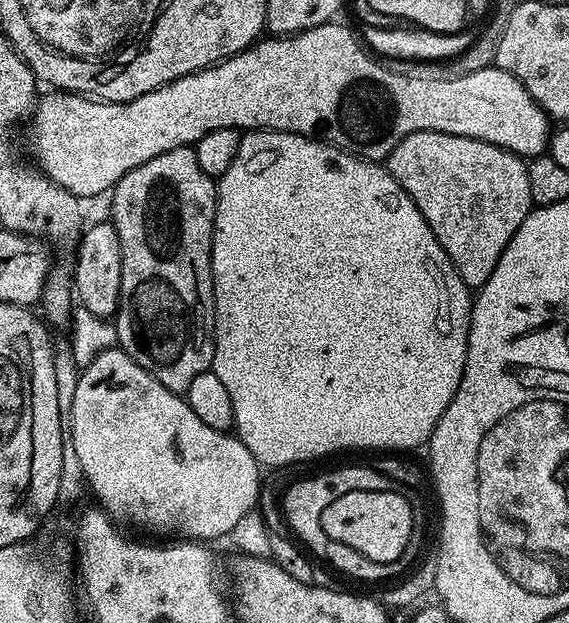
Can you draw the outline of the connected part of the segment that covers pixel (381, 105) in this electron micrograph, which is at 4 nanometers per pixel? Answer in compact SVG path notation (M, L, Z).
M334 20L324 22L321 26L304 30L298 34L262 37L235 56L222 58L220 62L216 62L214 66L208 66L206 70L197 70L194 74L188 74L179 80L168 82L167 85L155 88L130 102L102 102L92 96L84 98L81 94L73 94L74 92L52 92L53 94L47 95L46 98L44 95L31 114L31 119L33 118L33 154L37 157L35 159L36 165L55 184L67 188L67 192L71 192L79 199L88 200L88 198L95 197L96 194L103 193L104 190L105 193L112 191L118 180L127 172L131 172L131 168L139 168L139 164L147 164L147 160L155 160L155 156L159 156L163 152L171 152L171 148L193 146L200 138L207 136L207 132L215 132L223 128L231 128L238 132L278 130L288 134L302 134L304 138L324 140L331 146L338 146L340 150L348 150L350 154L356 154L358 158L364 158L378 164L384 163L388 159L389 154L395 148L395 144L399 144L399 140L411 136L411 132L416 130L447 132L455 136L467 136L475 140L483 140L496 146L502 146L505 150L519 154L526 160L532 160L546 153L551 141L551 129L549 130L551 119L546 114L545 109L531 96L531 92L527 92L527 88L523 88L520 80L511 76L511 72L503 72L494 64L479 72L459 76L459 80L414 80L408 76L399 76L399 72L391 72L388 65L381 63L380 66L376 62L378 59L368 49L363 48L359 38L359 43L357 43L356 36L347 27L340 26L339 23L340 21Z

